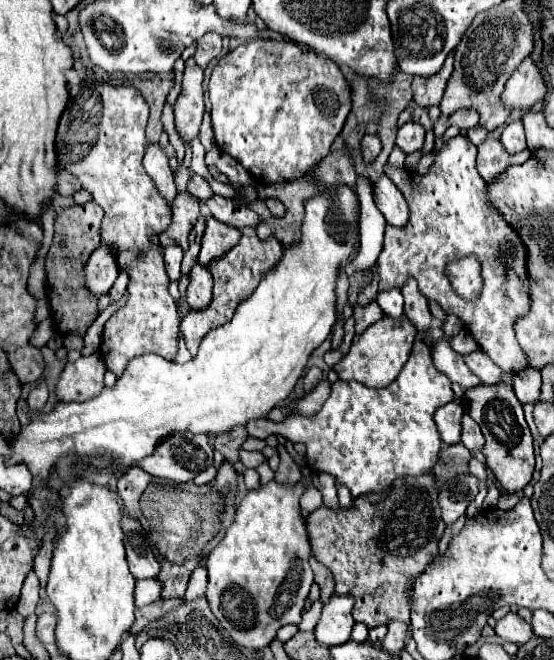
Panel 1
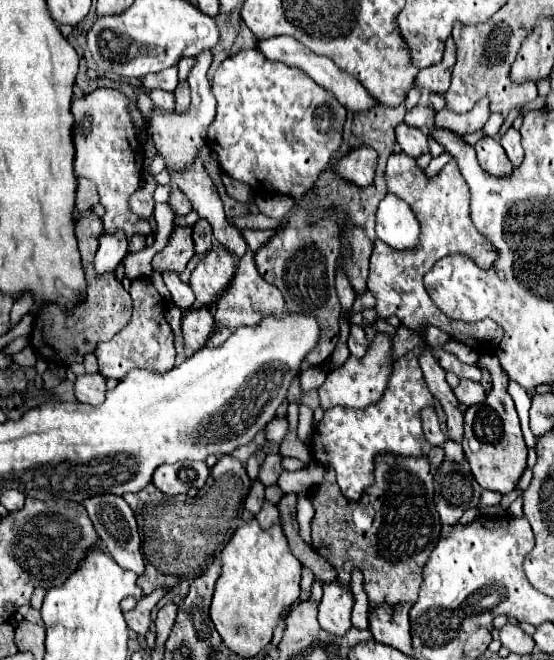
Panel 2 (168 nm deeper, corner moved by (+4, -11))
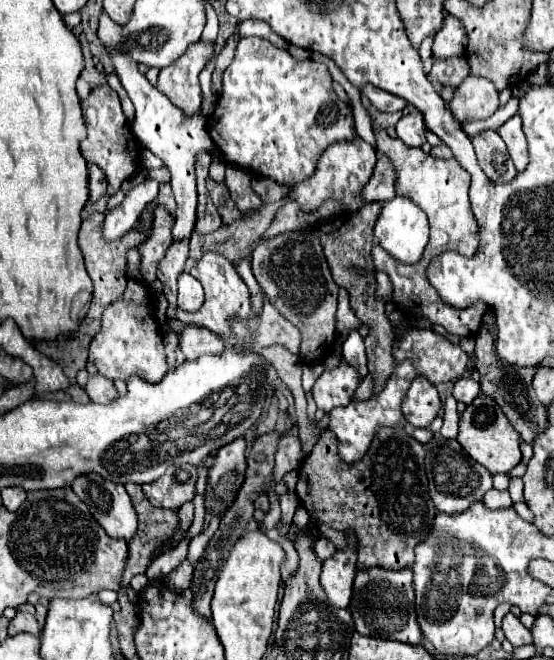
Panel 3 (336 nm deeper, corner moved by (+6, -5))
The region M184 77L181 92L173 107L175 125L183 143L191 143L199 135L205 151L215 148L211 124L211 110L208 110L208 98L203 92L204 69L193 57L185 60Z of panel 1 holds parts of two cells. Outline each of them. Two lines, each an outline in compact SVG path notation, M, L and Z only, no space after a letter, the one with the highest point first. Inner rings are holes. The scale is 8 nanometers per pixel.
M193 57L185 60L184 77L181 92L173 107L175 125L183 143L191 143L199 135L205 104L203 102L204 69L196 63Z
M203 96L203 102L205 104L205 111L201 127L199 128L199 139L202 145L204 145L205 151L209 151L215 148L216 145L212 131L211 110L208 110L208 98L206 98L206 96Z

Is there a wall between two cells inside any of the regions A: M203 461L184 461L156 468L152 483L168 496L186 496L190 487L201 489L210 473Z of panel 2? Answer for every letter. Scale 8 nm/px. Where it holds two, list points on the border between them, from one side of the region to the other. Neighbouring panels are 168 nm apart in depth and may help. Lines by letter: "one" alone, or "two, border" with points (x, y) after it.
A: one

